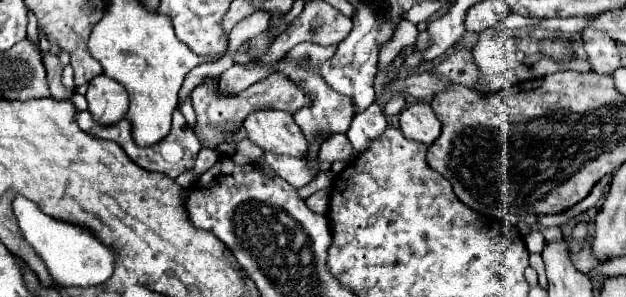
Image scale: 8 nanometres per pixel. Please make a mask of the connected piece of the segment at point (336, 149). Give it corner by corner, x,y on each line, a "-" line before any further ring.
332,135
332,139
324,139
324,147
320,147
320,161
334,163
338,159
350,159
352,145
346,135

